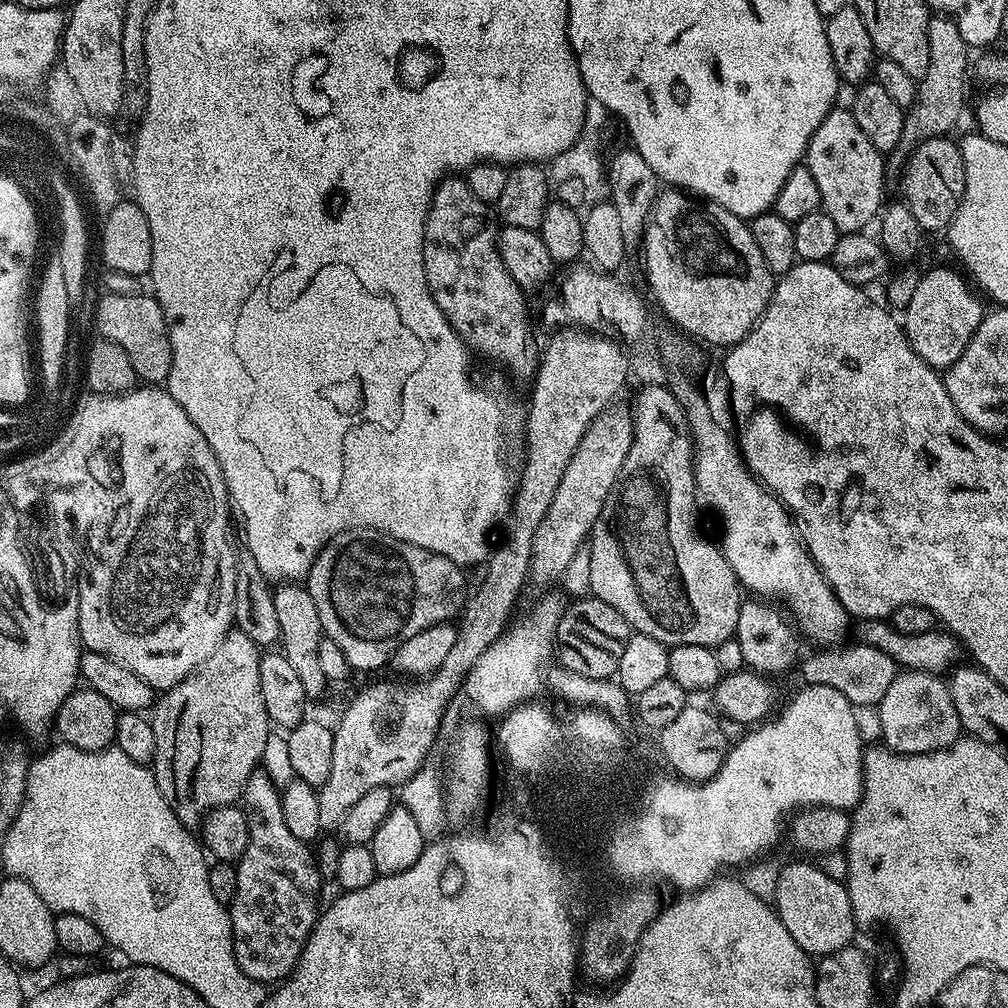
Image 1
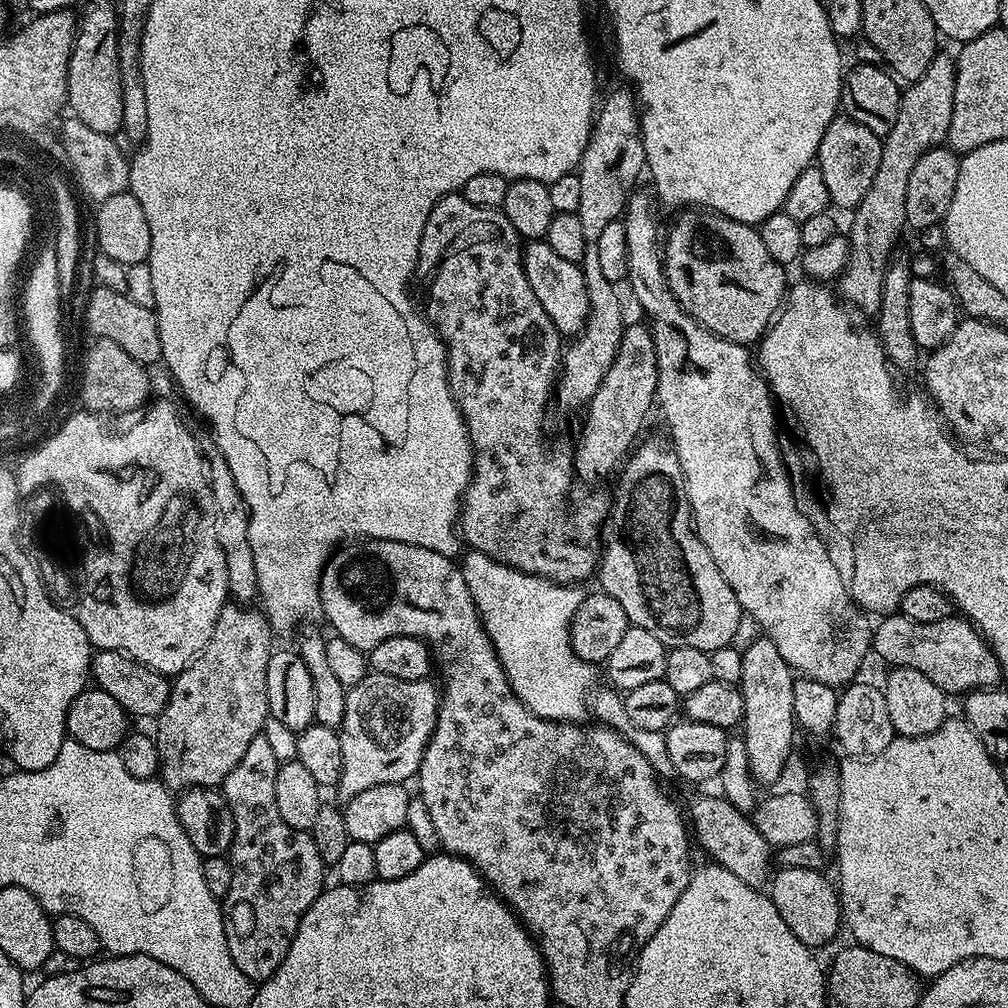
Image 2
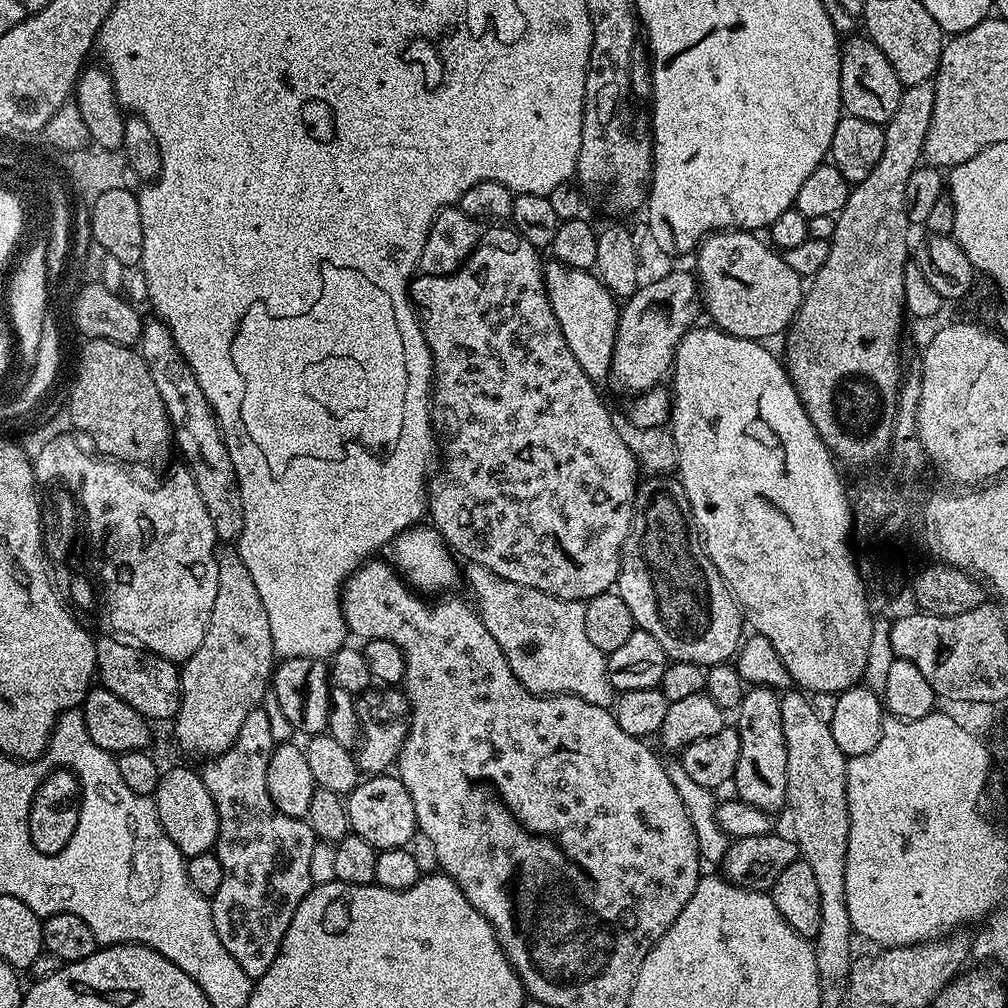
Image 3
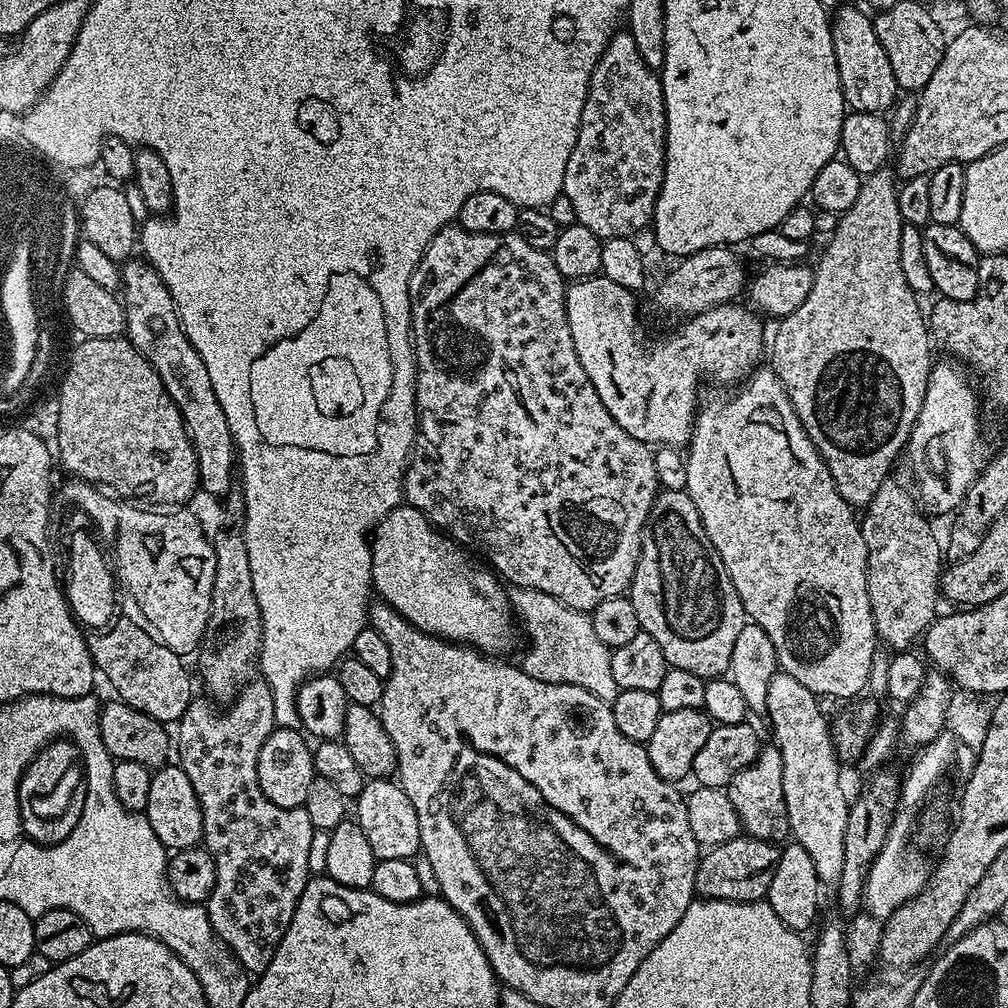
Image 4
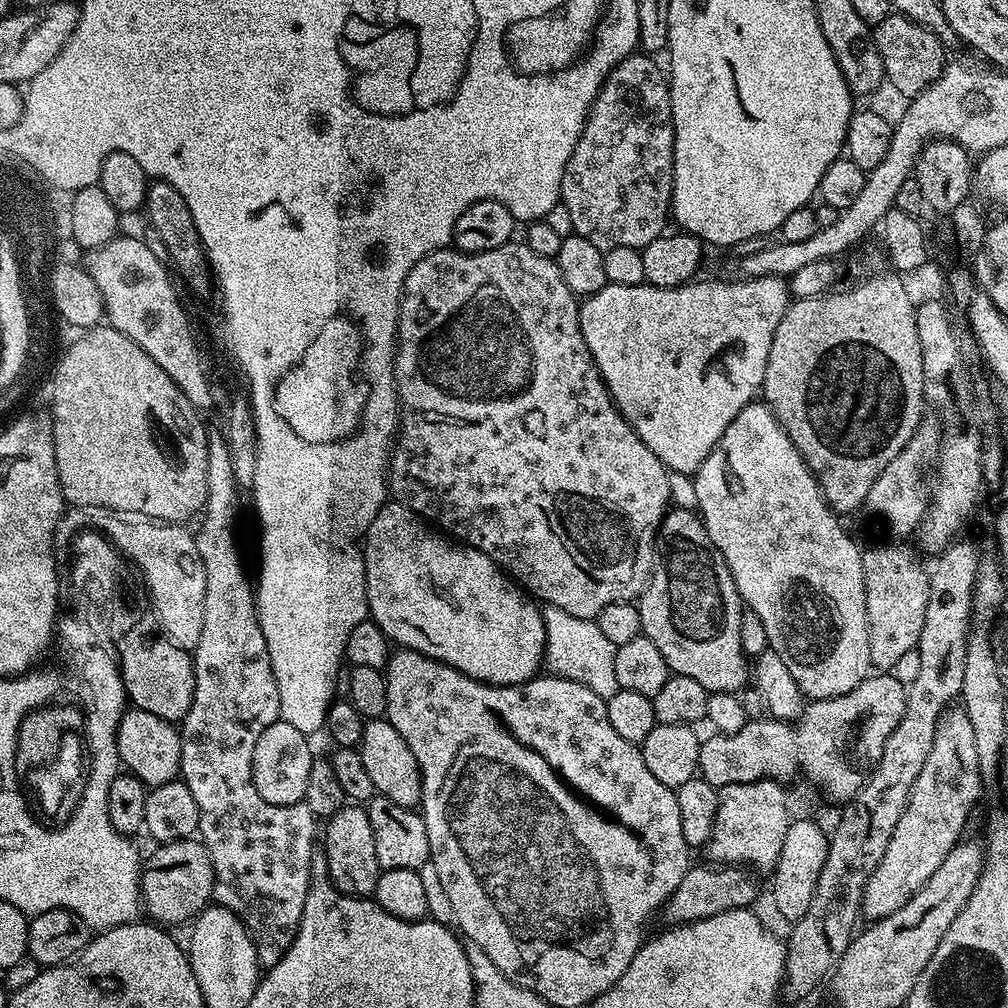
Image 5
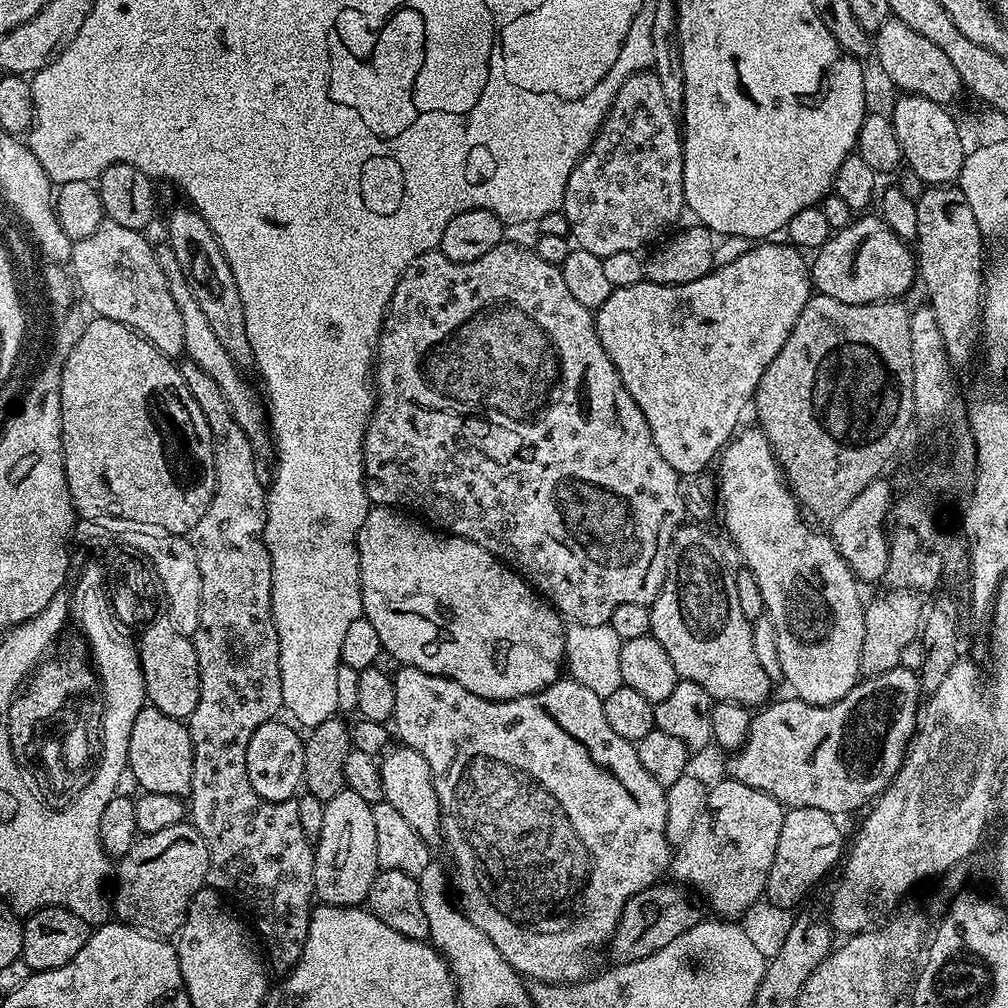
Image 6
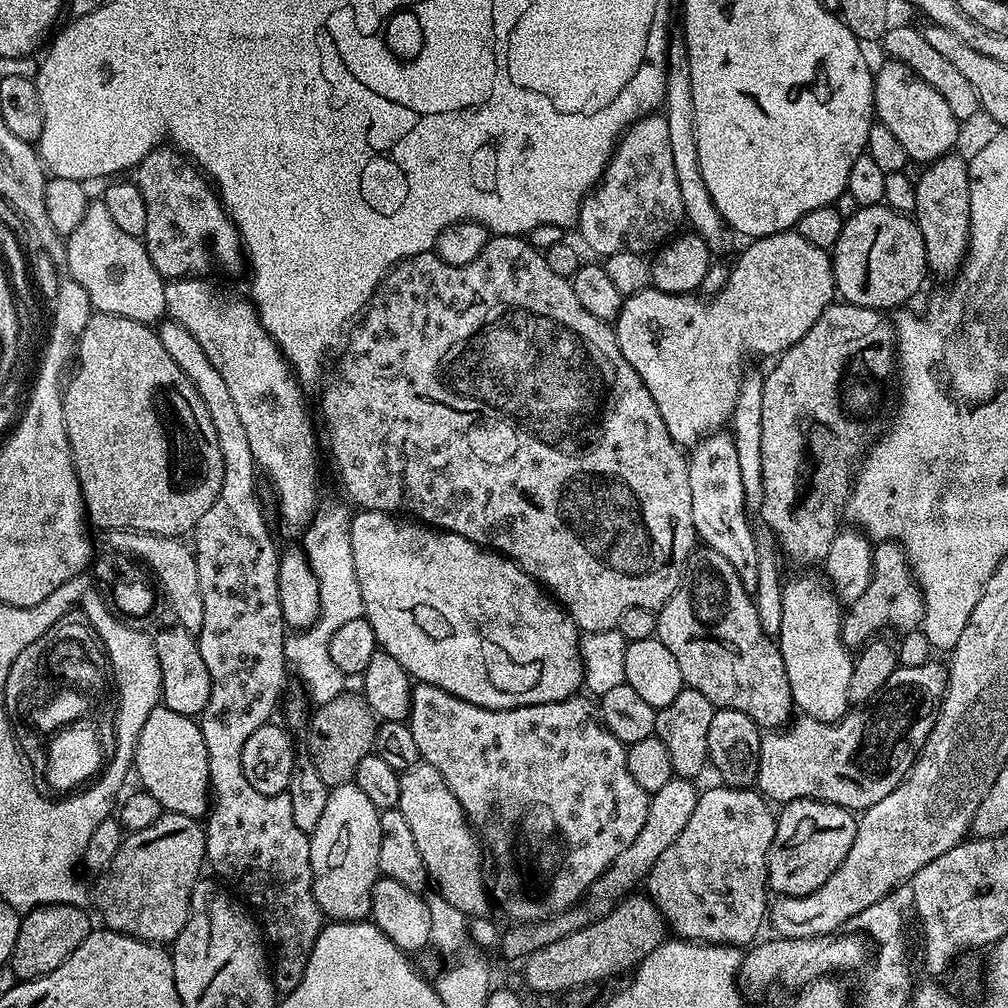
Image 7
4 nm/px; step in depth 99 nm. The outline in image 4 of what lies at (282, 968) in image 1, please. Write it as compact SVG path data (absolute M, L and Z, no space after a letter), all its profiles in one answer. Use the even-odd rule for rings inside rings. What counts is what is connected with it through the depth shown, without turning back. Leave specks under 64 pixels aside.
M256 678L245 685L225 707L229 707L225 712L219 712L216 709L219 707L211 699L203 699L193 698L190 702L178 722L177 728L180 729L174 732L174 740L180 743L180 769L186 778L190 778L194 794L198 794L198 802L202 806L202 844L214 858L216 867L214 890L206 901L208 917L221 945L230 949L244 971L259 974L270 966L276 944L282 934L286 934L286 926L290 926L290 918L294 918L298 898L302 898L302 890L309 882L308 863L312 860L314 829L306 809L302 806L274 806L274 802L262 794L262 786L258 786L258 754L262 750L262 742L266 742L276 728L274 698L266 681Z

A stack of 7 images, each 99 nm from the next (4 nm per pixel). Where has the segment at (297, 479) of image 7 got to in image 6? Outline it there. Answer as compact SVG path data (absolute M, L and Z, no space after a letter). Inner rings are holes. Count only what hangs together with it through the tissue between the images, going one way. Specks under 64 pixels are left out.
M174 262L165 263L164 273L166 274L166 286L170 286L170 298L174 298L174 306L178 306L178 314L182 316L182 338L187 359L193 360L199 368L210 374L210 378L214 378L214 382L218 382L218 390L222 390L238 426L242 426L253 448L263 450L264 447L269 447L270 424L266 419L265 405L261 401L260 404L256 401L251 386L243 380L245 377L241 370L236 368L234 362L230 360L230 355L226 354L226 350L219 345L219 339L214 336L210 323L206 322L205 315L202 314L202 310L198 308L198 304L192 297L191 288L182 272L182 266Z

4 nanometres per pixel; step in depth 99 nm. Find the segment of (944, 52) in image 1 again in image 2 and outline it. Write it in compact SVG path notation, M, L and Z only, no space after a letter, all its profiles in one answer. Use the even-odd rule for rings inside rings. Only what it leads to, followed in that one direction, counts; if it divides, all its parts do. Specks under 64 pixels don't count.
M940 50L930 66L926 66L926 74L911 81L901 91L898 118L894 118L894 126L882 137L884 145L882 162L878 162L878 174L874 174L874 182L870 190L866 190L866 198L862 198L860 205L851 213L852 229L846 232L849 256L844 271L838 277L838 296L861 313L876 314L880 308L883 278L890 257L897 251L896 239L900 231L906 228L906 182L910 182L910 173L926 150L947 141L950 114L954 114L955 77L955 59Z

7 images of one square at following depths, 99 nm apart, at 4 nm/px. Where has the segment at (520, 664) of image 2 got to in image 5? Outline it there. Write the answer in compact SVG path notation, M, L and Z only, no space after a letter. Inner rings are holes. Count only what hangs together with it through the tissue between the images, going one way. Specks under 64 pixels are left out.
M551 606L545 607L543 613L544 625L546 626L544 664L547 671L553 676L561 676L564 680L578 682L582 686L594 690L594 694L605 698L613 696L614 693L620 691L618 677L614 674L614 654L616 653L617 645L612 644L610 638L606 638L606 634L602 634L602 630L598 630L596 621L574 618L574 614L566 614L566 610Z

